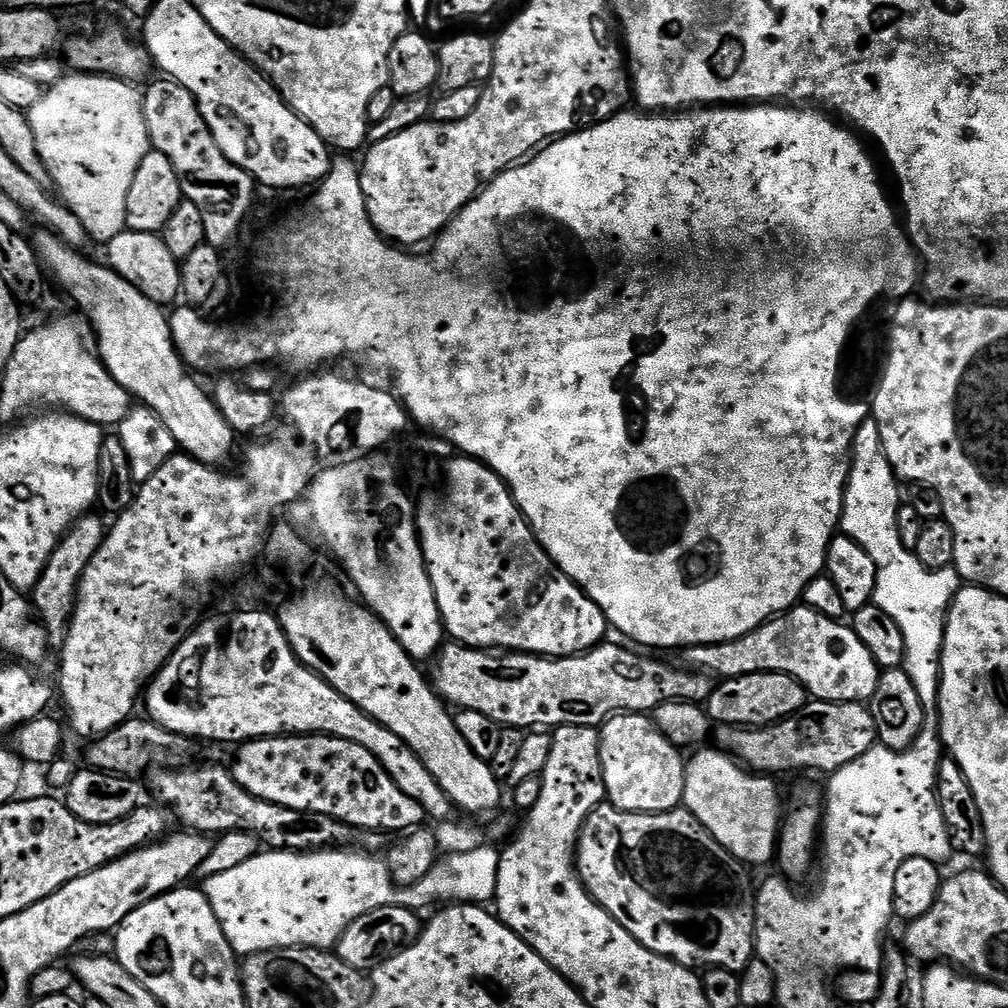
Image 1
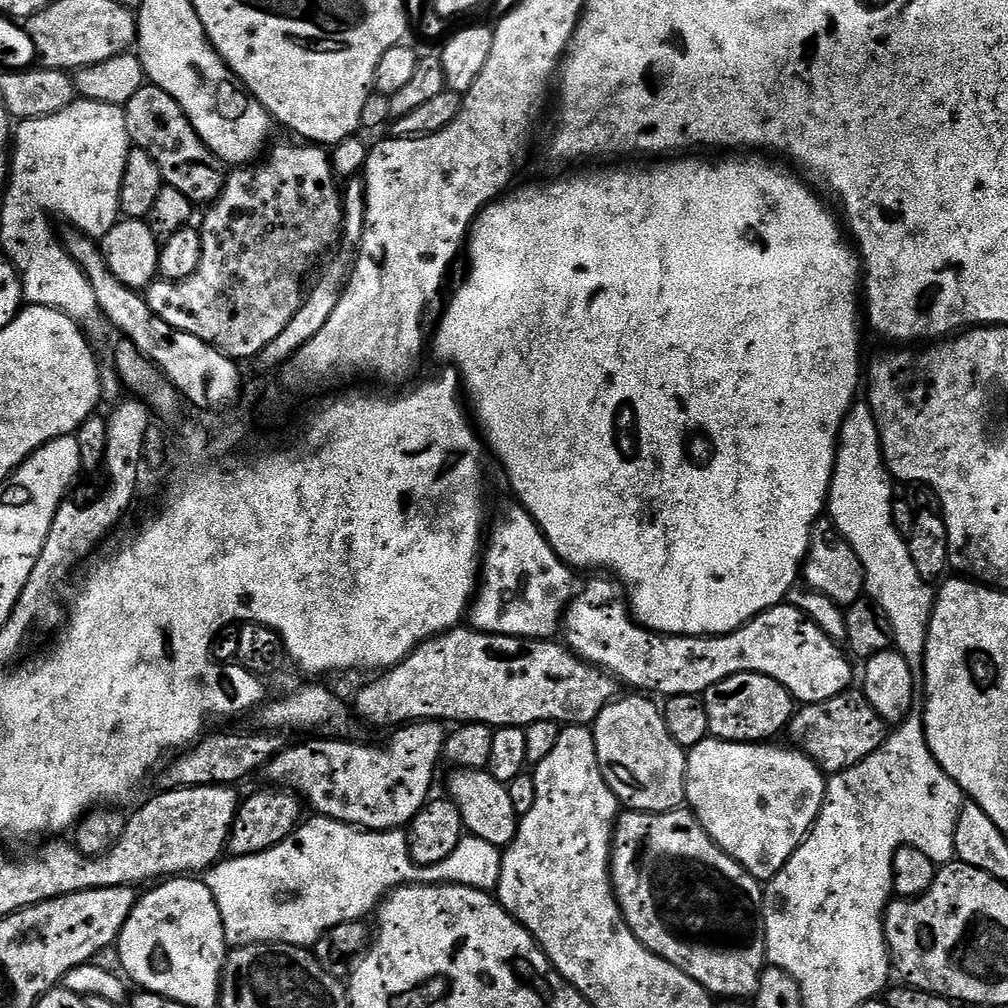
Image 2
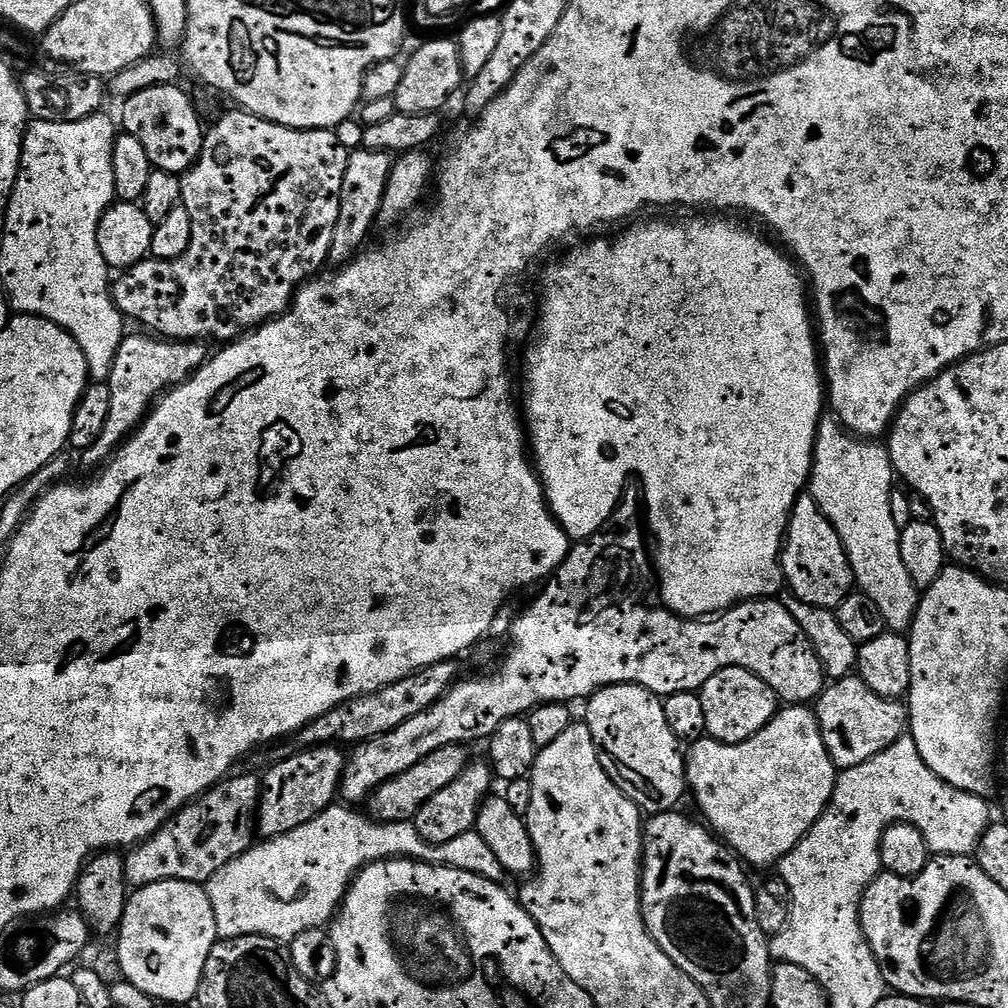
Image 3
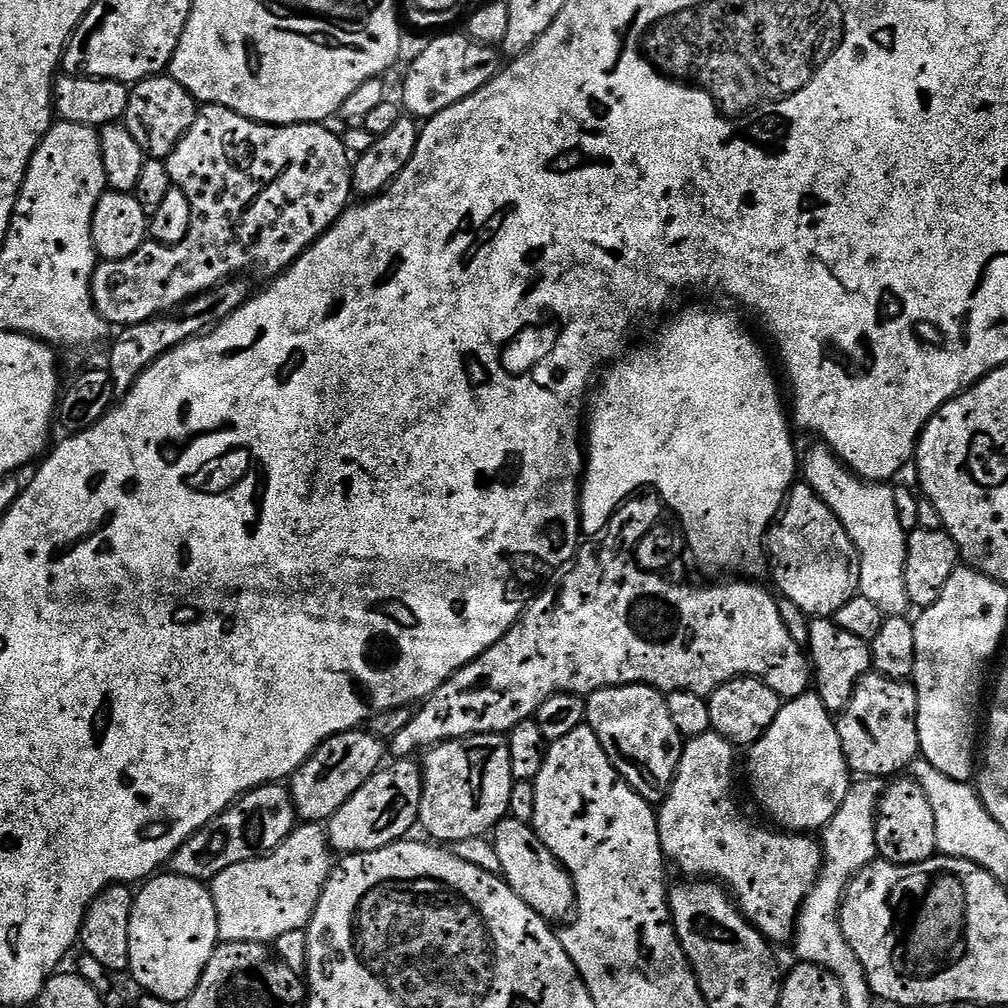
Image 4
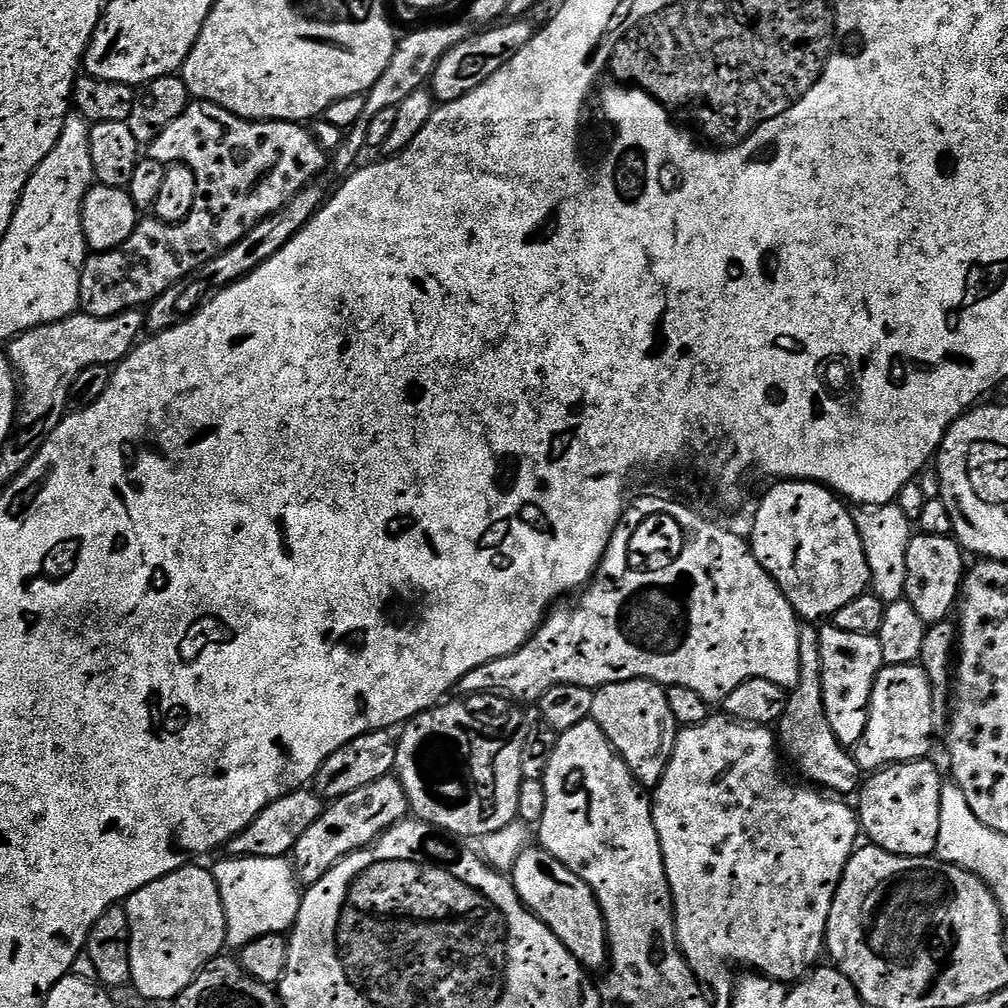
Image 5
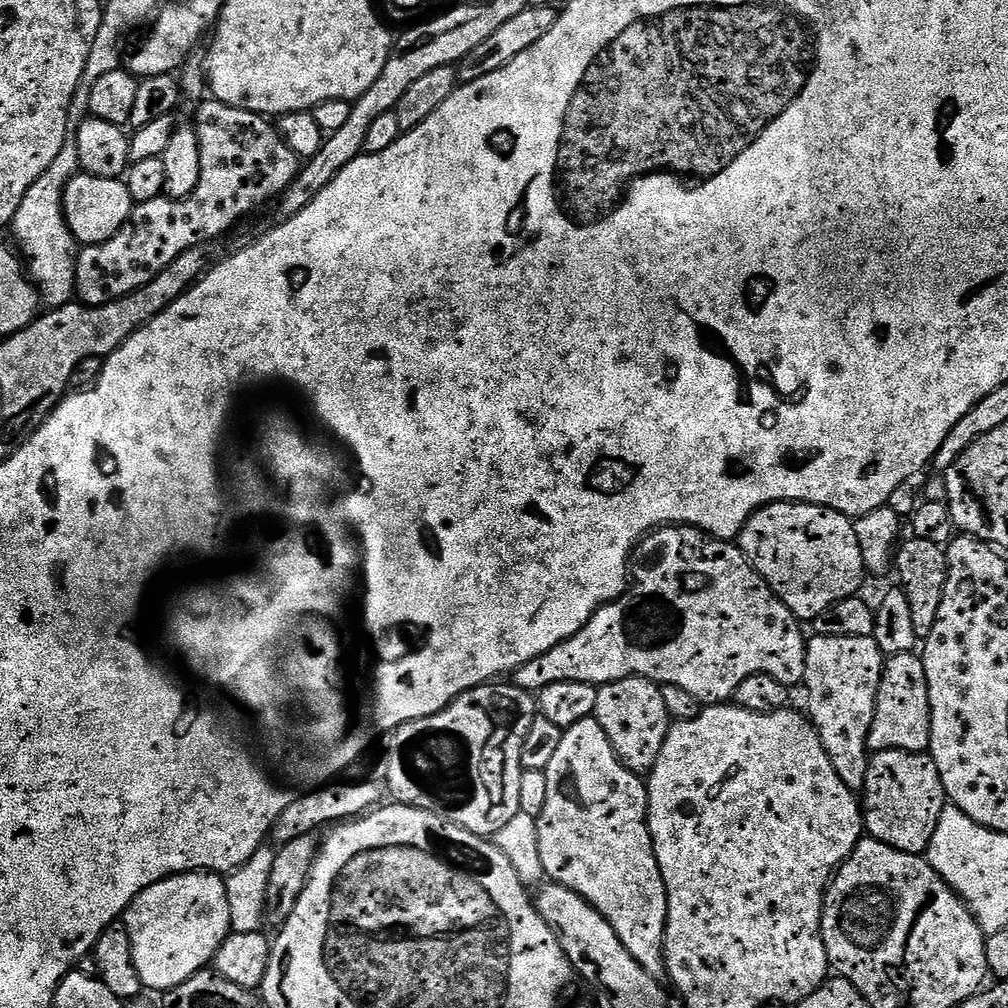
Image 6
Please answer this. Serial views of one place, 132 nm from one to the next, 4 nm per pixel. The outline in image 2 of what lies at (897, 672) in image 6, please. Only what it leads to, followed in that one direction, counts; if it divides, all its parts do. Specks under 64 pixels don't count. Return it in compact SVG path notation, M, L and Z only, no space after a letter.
M849 690L826 702L803 705L793 715L786 732L792 735L791 743L805 752L821 772L835 774L874 754L874 750L881 748L890 735L890 728L874 710L874 706L870 706L863 691Z

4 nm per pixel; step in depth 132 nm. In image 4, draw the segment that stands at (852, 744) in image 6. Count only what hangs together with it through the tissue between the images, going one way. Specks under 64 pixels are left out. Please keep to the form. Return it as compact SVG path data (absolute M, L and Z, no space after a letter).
M816 618L809 624L812 625L808 628L806 648L810 653L811 667L814 669L814 691L822 698L829 712L839 714L850 702L858 678L862 678L864 673L872 668L872 654L865 641L854 638L854 634L846 634L846 630L836 625L835 619Z

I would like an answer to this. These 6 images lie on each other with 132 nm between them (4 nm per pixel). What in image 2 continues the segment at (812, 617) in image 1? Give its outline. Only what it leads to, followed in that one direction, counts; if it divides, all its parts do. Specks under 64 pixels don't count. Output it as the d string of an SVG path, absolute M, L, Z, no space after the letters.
M604 574L597 576L600 577L590 581L581 592L579 589L573 595L572 603L568 605L562 621L562 636L565 636L563 639L567 647L580 659L596 668L603 668L621 685L629 684L632 687L629 689L655 694L660 698L700 696L710 686L714 686L714 682L722 682L722 678L753 672L774 678L774 682L786 686L793 701L806 705L826 702L853 687L853 661L849 653L837 641L822 634L822 630L818 630L818 626L814 626L814 622L793 604L778 604L775 608L758 614L749 624L743 624L738 630L724 636L665 636L662 632L653 632L637 623L622 595L621 585L615 579Z

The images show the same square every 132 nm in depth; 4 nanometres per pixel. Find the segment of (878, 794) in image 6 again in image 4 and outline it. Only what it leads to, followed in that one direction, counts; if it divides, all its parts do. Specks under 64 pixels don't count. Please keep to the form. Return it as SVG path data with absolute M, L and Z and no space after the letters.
M904 778L893 779L889 783L893 784L881 791L880 802L876 806L876 851L892 864L926 862L937 855L934 810L930 806L930 798L926 798L922 786L915 779L900 779Z

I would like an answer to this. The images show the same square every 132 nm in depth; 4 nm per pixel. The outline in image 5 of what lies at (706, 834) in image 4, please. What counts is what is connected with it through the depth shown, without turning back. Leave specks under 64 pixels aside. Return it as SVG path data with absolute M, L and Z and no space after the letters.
M709 715L706 722L689 728L681 727L677 731L672 757L651 797L652 817L654 826L658 830L664 869L672 895L672 911L676 914L676 945L680 947L680 952L688 961L692 971L704 982L714 979L723 970L724 960L729 960L732 964L745 964L748 967L745 969L767 976L770 980L792 982L803 977L809 967L808 959L812 956L812 940L823 941L825 939L834 894L838 890L840 879L848 865L848 859L858 847L856 839L861 839L862 836L858 812L853 805L851 808L850 805L843 804L840 801L843 799L835 795L825 794L804 782L795 784L794 781L787 780L780 773L781 753L778 751L778 740L771 727L741 724L739 720L731 719L727 715L719 715Z

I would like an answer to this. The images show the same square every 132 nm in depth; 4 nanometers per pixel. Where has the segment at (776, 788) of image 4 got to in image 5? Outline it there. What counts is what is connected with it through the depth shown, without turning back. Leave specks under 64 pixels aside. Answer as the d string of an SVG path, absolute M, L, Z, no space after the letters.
M813 630L809 636L807 633L803 641L800 681L796 688L791 689L784 717L778 721L778 740L786 756L788 751L789 758L800 767L801 774L805 776L801 777L805 781L836 794L855 793L859 789L862 783L860 767L856 764L853 753L843 748L838 738L834 738L834 730L830 730L830 722L826 718L822 698L822 654L819 631Z

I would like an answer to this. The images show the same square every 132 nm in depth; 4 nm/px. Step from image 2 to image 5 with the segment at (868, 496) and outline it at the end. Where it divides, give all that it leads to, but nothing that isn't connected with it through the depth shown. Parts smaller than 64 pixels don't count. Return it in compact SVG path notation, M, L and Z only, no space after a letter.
M899 503L864 506L855 513L858 534L866 550L870 566L871 591L879 600L891 602L904 599L906 586L906 550L914 535L914 524L902 514Z

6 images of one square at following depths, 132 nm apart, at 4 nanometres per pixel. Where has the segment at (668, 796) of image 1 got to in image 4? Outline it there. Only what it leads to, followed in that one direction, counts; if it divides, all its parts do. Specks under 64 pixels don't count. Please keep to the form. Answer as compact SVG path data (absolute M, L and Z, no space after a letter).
M646 684L599 688L586 698L586 722L594 734L598 734L602 750L606 750L620 777L649 804L663 804L676 777L686 743L678 726L670 719L665 693Z

